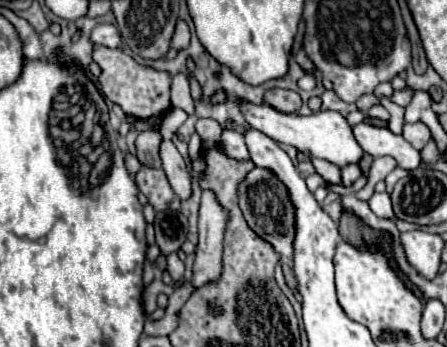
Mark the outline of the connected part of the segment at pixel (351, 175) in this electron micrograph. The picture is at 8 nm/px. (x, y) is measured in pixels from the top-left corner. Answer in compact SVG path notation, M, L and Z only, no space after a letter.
M350 164L342 168L342 180L344 186L351 186L362 174L358 164Z

